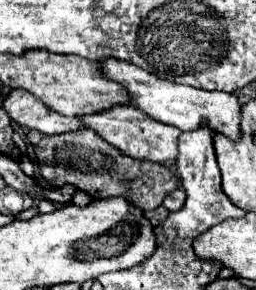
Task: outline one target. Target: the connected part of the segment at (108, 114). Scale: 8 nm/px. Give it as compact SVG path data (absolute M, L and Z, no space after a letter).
M119 105L115 109L95 113L95 115L87 115L87 117L81 117L81 119L95 133L99 133L107 143L115 145L117 149L121 149L129 157L135 157L135 159L141 159L141 161L151 161L151 163L167 163L167 161L173 161L177 157L179 129L165 125L161 121L155 121L153 117L149 117L147 113L143 113L141 109L137 109L133 105Z

